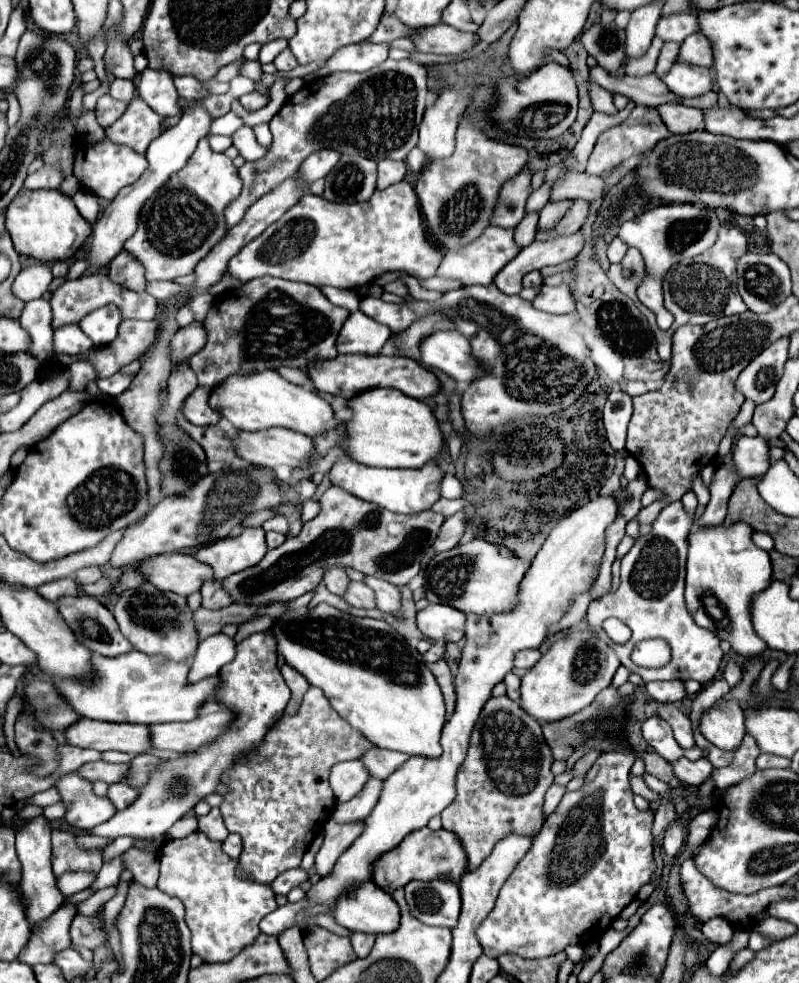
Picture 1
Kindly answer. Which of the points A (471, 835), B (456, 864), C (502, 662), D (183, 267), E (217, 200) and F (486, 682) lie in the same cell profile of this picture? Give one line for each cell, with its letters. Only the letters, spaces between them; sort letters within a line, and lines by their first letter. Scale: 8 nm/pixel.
A
B
C F
D E

